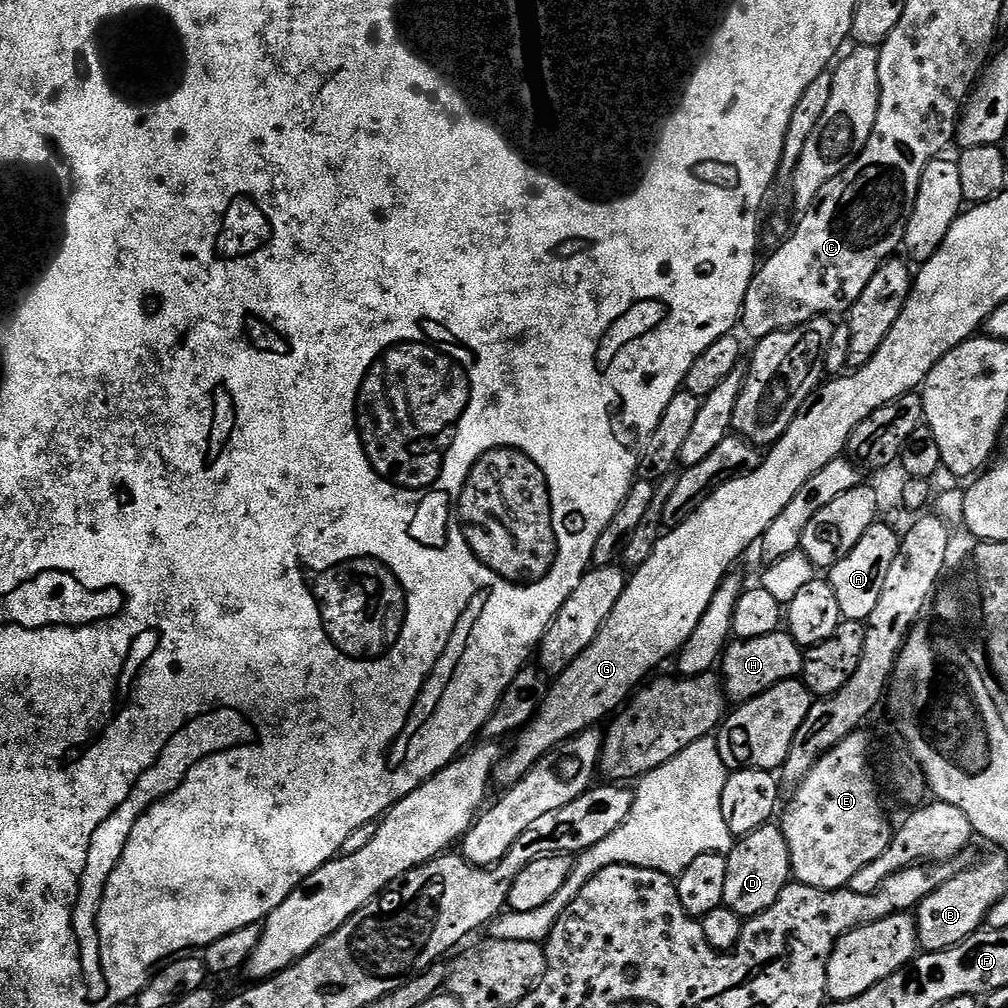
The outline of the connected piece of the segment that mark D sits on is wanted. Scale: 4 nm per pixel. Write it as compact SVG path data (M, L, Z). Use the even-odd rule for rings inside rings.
M775 823L764 824L749 836L741 836L727 853L728 869L726 870L726 894L724 904L742 918L757 916L765 912L782 894L792 876L792 863L788 853L788 843L783 831L775 828Z

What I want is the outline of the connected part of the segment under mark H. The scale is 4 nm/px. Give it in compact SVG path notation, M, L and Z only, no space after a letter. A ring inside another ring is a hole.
M786 630L762 634L762 638L733 639L722 657L722 683L729 701L753 700L778 682L797 679L804 670L804 654L805 649Z

